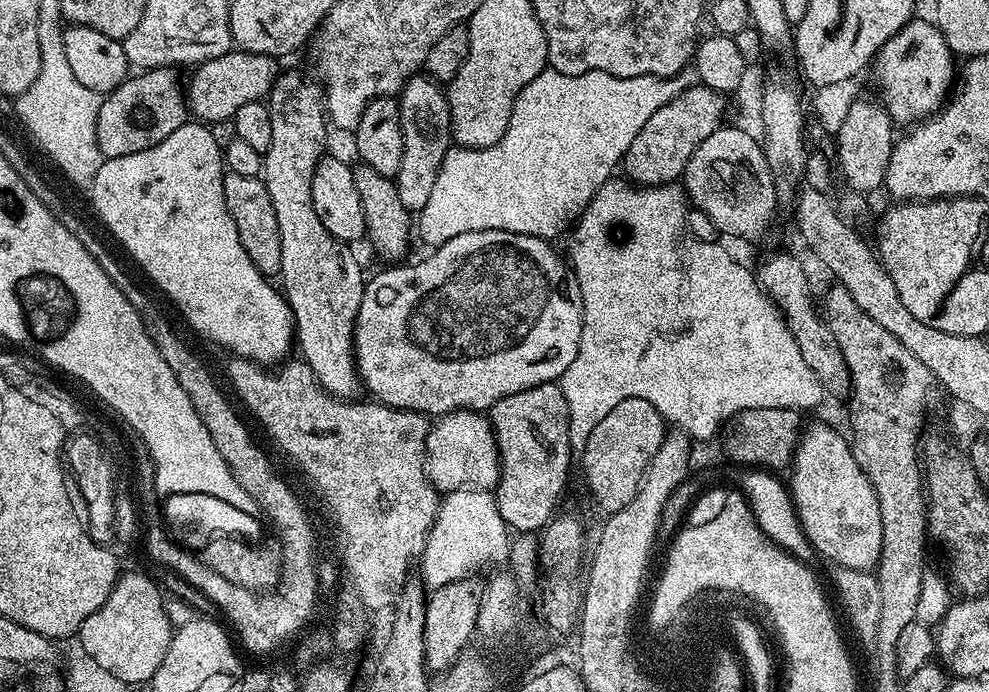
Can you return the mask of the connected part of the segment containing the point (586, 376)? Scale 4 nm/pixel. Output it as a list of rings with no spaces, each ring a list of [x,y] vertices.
[[[613,178],[608,180],[594,194],[594,198],[590,198],[590,202],[584,208],[584,213],[575,221],[574,227],[571,229],[572,237],[568,240],[568,256],[566,252],[566,260],[570,265],[571,275],[576,277],[578,282],[578,290],[582,294],[582,342],[578,346],[578,354],[574,354],[574,362],[570,362],[567,370],[560,375],[559,385],[562,394],[566,394],[566,402],[568,403],[568,429],[570,430],[570,442],[572,443],[573,453],[583,453],[584,444],[590,438],[590,430],[594,430],[594,426],[598,426],[598,422],[602,422],[602,418],[606,418],[606,414],[610,414],[610,410],[614,410],[614,406],[618,406],[618,402],[622,402],[626,398],[646,398],[646,402],[650,402],[650,406],[654,406],[654,410],[658,410],[658,414],[664,416],[665,421],[669,425],[675,426],[679,431],[685,432],[693,441],[712,440],[721,435],[722,429],[727,425],[728,421],[734,416],[739,416],[745,410],[758,410],[759,408],[794,408],[797,410],[805,410],[804,408],[816,408],[823,400],[826,400],[824,387],[818,382],[818,378],[814,374],[814,370],[810,370],[810,366],[806,366],[806,358],[802,358],[802,350],[798,350],[798,342],[794,338],[794,334],[788,329],[787,322],[784,321],[784,313],[777,308],[763,288],[760,287],[757,277],[744,264],[739,264],[720,242],[702,242],[698,238],[694,238],[688,232],[688,213],[690,211],[690,201],[681,185],[661,184],[659,188],[650,188],[637,186],[624,178]]]

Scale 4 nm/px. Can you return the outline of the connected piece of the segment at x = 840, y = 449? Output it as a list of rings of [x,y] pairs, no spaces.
[[[812,424],[800,433],[800,443],[796,446],[796,454],[792,458],[790,473],[790,491],[800,524],[812,543],[815,551],[833,560],[833,565],[841,568],[853,568],[856,571],[875,569],[880,562],[882,550],[882,514],[878,510],[878,498],[874,494],[874,486],[866,478],[866,474],[854,462],[851,443],[844,440],[828,424]]]

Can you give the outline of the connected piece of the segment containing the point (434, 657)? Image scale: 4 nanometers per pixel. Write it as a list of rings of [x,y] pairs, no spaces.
[[[465,575],[463,578],[453,578],[441,583],[436,593],[427,597],[428,610],[426,612],[426,630],[424,641],[426,642],[426,658],[429,673],[443,674],[451,668],[455,660],[465,655],[468,643],[472,636],[477,635],[476,623],[480,607],[484,601],[486,589],[485,581],[480,581],[476,576]]]

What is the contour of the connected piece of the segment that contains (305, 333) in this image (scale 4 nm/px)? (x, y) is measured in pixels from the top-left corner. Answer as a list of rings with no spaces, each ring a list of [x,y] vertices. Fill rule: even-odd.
[[[288,72],[277,79],[270,93],[272,110],[272,133],[270,146],[262,156],[262,179],[270,194],[270,202],[274,202],[274,218],[278,218],[278,234],[282,238],[282,266],[279,279],[284,280],[282,291],[284,299],[292,308],[294,321],[294,340],[301,348],[302,359],[314,370],[318,382],[331,396],[339,396],[342,400],[352,400],[362,392],[360,371],[356,368],[356,319],[358,306],[362,306],[362,294],[366,283],[366,275],[360,269],[356,256],[343,240],[334,238],[326,226],[314,214],[314,202],[310,198],[310,186],[314,178],[314,170],[320,157],[325,155],[324,139],[330,133],[330,124],[326,119],[326,93],[315,79],[299,76],[296,72]]]

